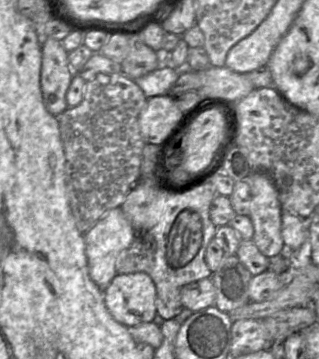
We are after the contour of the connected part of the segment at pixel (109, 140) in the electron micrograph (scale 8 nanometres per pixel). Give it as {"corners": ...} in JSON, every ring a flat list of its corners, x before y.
{"corners":[[123,73,98,75,86,82,82,101,57,117,66,159,69,204,82,235,89,232,107,211,120,207,129,191,141,180,142,153,146,143,140,134,138,117,147,99,134,80]]}

